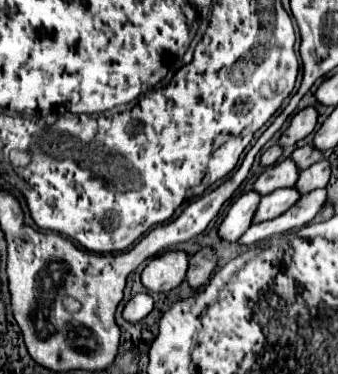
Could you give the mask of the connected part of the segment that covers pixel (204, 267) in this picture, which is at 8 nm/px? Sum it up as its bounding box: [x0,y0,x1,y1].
[186,247,218,287]

